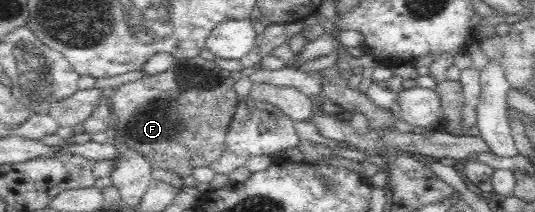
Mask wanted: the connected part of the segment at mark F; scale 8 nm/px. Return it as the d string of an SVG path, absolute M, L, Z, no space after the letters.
M200 56L186 57L186 59L177 59L172 64L170 69L166 69L162 73L156 73L156 75L143 76L142 79L134 82L128 82L121 84L115 89L115 93L112 95L111 114L114 119L111 132L124 138L124 142L128 144L128 148L134 148L136 152L140 152L154 168L159 168L165 171L173 172L174 174L184 178L185 176L193 175L196 167L210 166L210 163L217 161L222 155L226 143L226 135L230 131L230 123L234 119L234 113L236 113L236 107L238 107L238 101L240 97L237 95L234 89L234 84L237 82L230 76L231 71L220 68L214 60L204 59Z

